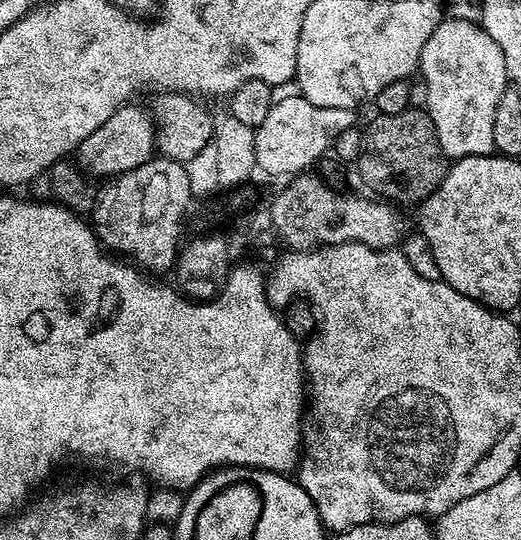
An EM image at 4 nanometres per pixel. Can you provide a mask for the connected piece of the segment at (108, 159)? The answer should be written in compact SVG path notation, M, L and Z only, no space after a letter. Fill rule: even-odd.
M136 103L121 106L89 139L85 139L77 150L77 164L84 173L92 178L110 179L125 171L133 171L133 167L141 167L141 163L156 156L156 123L151 113Z

